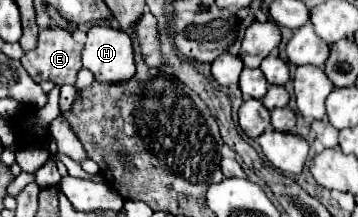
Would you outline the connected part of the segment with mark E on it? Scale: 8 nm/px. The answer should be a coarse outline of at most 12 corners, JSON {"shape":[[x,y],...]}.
{"shape":[[62,28],[40,30],[20,62],[36,82],[74,84],[82,44]]}

